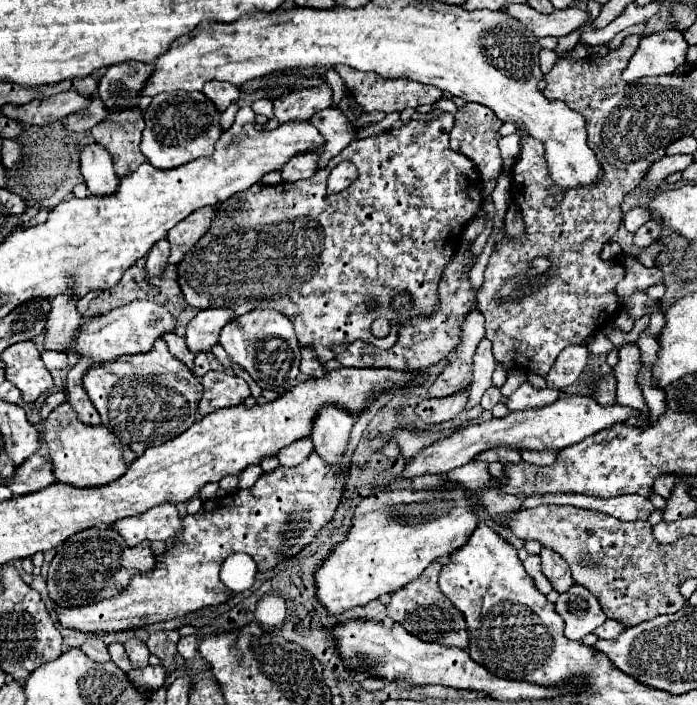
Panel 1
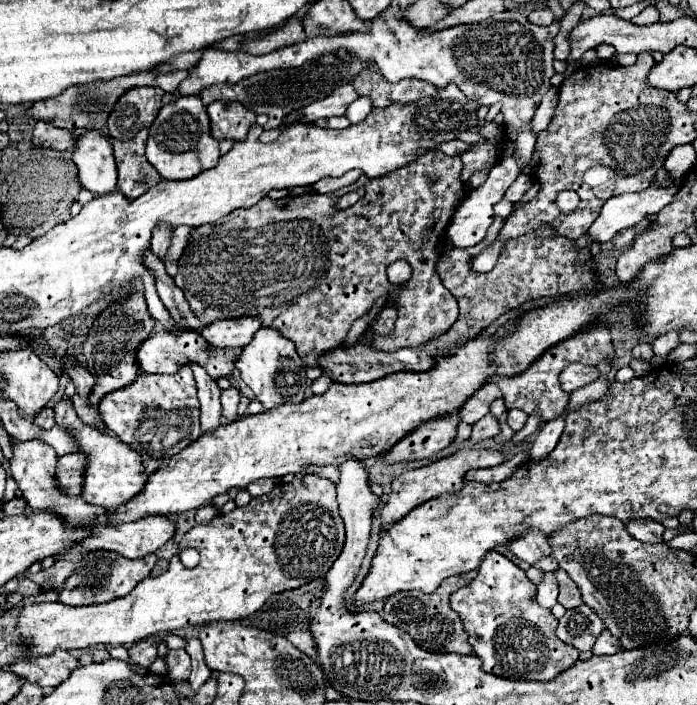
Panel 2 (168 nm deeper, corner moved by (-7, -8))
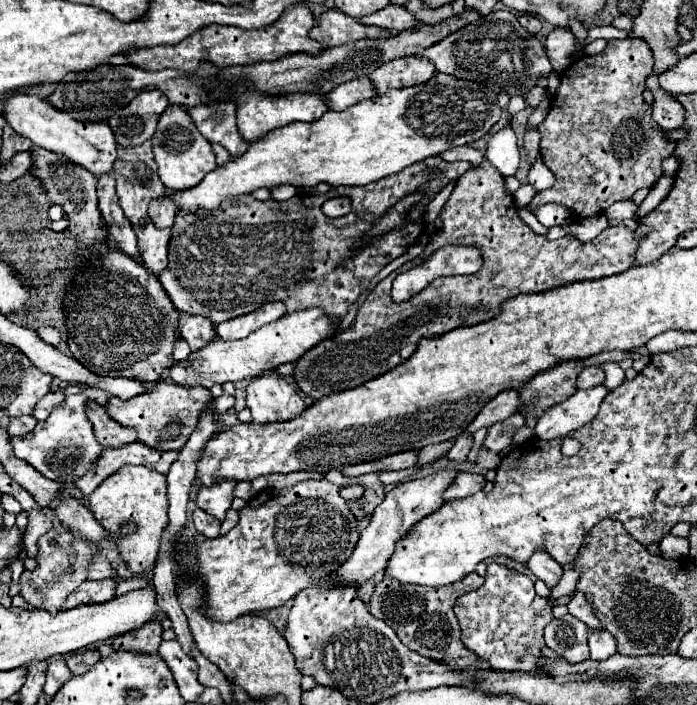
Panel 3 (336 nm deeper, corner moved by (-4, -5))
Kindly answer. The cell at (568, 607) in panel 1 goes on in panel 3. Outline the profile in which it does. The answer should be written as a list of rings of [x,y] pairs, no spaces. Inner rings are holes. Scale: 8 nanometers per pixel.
[[[566,614],[564,618],[554,620],[544,628],[546,646],[570,664],[578,664],[590,658],[586,638],[588,626],[584,626],[584,622],[580,622],[572,614]]]

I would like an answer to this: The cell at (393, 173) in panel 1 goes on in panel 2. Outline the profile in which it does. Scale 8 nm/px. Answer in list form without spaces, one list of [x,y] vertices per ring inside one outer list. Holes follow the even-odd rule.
[[[429,149],[405,167],[375,179],[361,175],[355,183],[333,193],[307,193],[299,197],[287,195],[281,199],[263,197],[263,201],[251,209],[235,209],[235,213],[229,213],[223,221],[193,229],[193,237],[179,259],[175,285],[183,289],[191,311],[203,325],[217,319],[259,317],[265,327],[279,329],[295,343],[303,363],[315,367],[319,367],[323,353],[329,353],[345,343],[351,325],[369,315],[377,299],[395,301],[399,317],[391,335],[373,335],[371,349],[397,351],[403,347],[425,345],[427,341],[443,335],[459,317],[455,297],[439,279],[437,257],[439,245],[445,241],[447,227],[467,195],[467,185],[461,181],[461,171],[463,163],[459,155],[449,157],[441,149]],[[357,187],[367,189],[363,199],[349,209],[335,209],[337,199]],[[399,259],[405,259],[413,267],[413,273],[409,281],[393,285],[385,271]]]

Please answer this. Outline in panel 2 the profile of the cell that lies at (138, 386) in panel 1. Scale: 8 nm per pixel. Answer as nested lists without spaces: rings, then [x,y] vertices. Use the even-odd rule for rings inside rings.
[[[187,365],[173,375],[141,373],[131,385],[107,393],[99,403],[99,413],[105,427],[143,459],[167,461],[201,435],[197,387]]]

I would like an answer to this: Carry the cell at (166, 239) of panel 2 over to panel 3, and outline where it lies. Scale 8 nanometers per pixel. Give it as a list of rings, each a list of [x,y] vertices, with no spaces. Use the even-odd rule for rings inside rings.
[[[168,192],[164,196],[152,200],[148,206],[148,214],[150,214],[156,228],[170,228],[176,212],[178,212],[178,206],[172,202]]]

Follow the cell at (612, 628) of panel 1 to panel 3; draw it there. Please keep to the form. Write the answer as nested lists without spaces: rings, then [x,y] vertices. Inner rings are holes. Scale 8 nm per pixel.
[[[590,630],[588,632],[588,646],[592,660],[606,660],[616,654],[616,642],[606,630]]]

